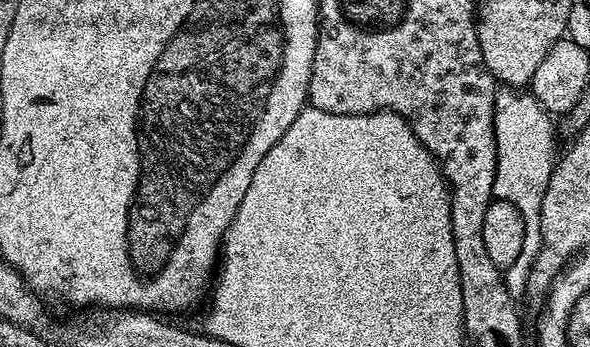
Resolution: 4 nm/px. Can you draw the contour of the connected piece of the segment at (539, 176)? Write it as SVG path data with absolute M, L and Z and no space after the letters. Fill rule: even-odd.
M505 87L497 94L497 106L493 110L493 130L497 136L497 166L495 167L495 181L493 183L493 195L499 202L510 201L519 212L519 220L525 224L526 234L523 235L522 253L512 263L509 269L504 270L505 285L514 295L524 294L527 287L527 279L531 275L531 266L541 250L541 208L543 207L543 195L547 191L547 183L553 174L555 158L558 156L557 141L553 138L555 133L555 121L539 102L533 98L532 92L518 91L513 87Z

